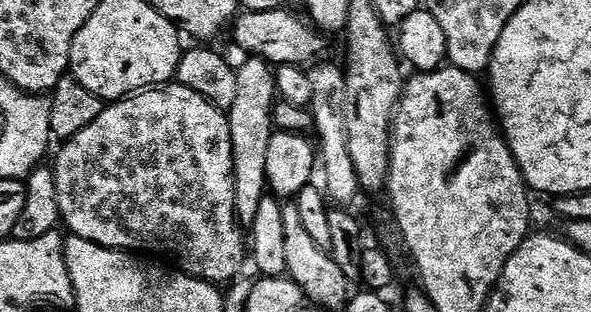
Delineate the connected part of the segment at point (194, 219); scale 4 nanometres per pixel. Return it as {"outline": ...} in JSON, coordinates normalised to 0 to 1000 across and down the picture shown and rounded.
{"outline":[[[301,263],[232,295],[212,317],[184,330],[173,353],[173,365],[166,365],[166,378],[159,378],[159,391],[152,391],[152,404],[146,404],[146,417],[125,429],[125,442],[107,452],[100,471],[102,490],[95,500],[95,526],[91,522],[98,673],[107,728],[115,728],[113,740],[120,753],[146,763],[146,776],[159,776],[174,795],[196,795],[201,808],[225,814],[252,808],[252,814],[244,814],[257,827],[269,827],[272,837],[286,833],[286,840],[277,840],[296,853],[311,881],[350,897],[354,910],[367,917],[379,917],[379,907],[384,913],[408,881],[404,872],[413,833],[416,846],[416,756],[415,747],[413,756],[406,747],[409,731],[396,673],[396,468],[389,455],[389,404],[384,369],[374,349],[360,340],[354,321],[342,314],[342,301],[328,301],[328,288],[321,288]]]}

